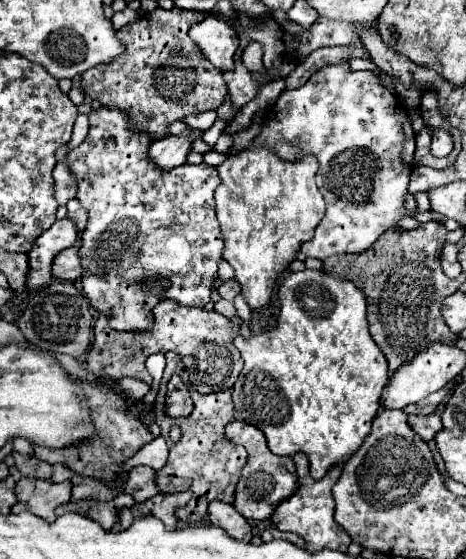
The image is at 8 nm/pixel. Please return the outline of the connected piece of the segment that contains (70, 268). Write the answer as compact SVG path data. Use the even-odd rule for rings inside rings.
M68 247L54 257L52 277L64 279L64 281L76 281L80 275L82 275L82 267L80 267L76 247Z

